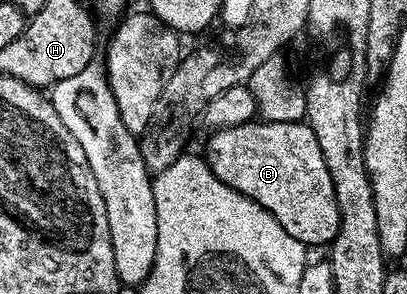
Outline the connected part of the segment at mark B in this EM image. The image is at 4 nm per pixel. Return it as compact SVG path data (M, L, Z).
M290 118L282 121L243 122L234 128L220 128L207 142L207 152L204 159L210 165L212 174L220 178L232 190L252 198L280 226L292 236L307 246L313 244L329 245L340 226L340 210L334 201L332 174L328 174L328 166L324 166L324 154L320 154L320 142L316 142L316 134L305 122L293 124Z

